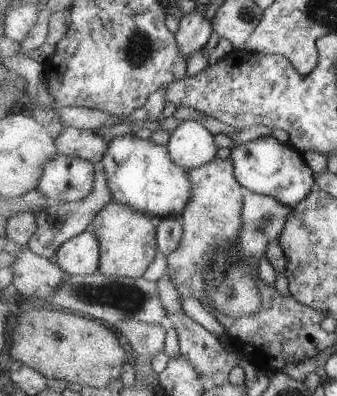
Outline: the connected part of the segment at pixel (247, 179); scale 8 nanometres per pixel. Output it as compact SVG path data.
M272 136L241 143L232 149L235 176L249 191L275 197L293 208L301 204L318 187L316 172L293 144L284 144Z

